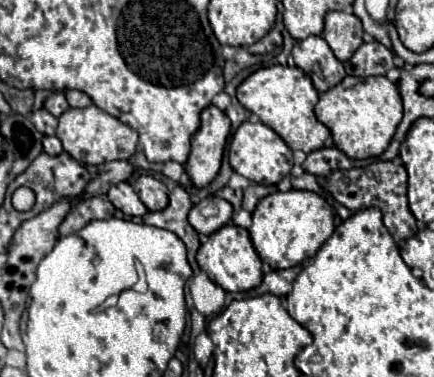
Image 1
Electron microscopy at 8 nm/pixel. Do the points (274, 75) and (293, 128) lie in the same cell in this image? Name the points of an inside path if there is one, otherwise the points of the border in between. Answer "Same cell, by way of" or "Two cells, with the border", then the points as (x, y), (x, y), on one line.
Same cell, by way of (287, 116), (289, 126)

